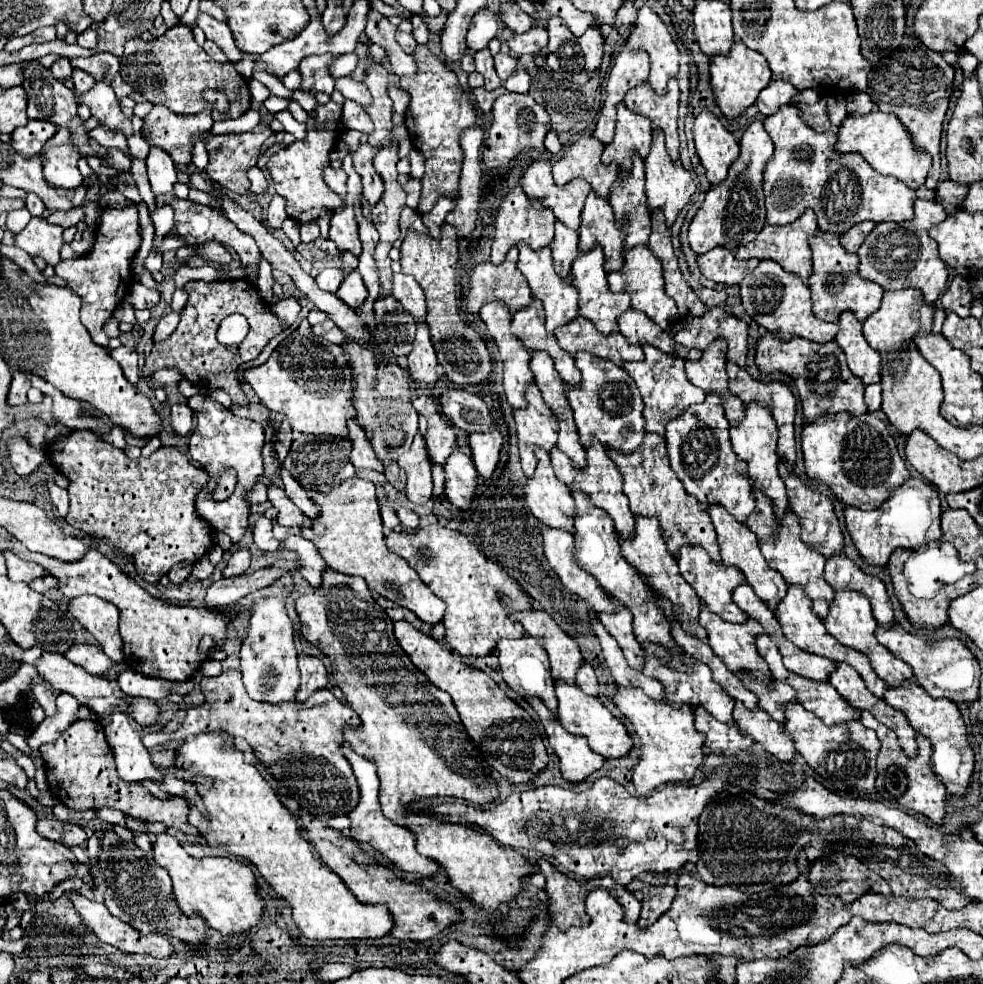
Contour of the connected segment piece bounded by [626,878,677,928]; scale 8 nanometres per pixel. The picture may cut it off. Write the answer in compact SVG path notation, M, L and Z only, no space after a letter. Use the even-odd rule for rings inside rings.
M633 879L626 889L630 892L640 890L643 892L643 912L639 918L639 926L647 928L659 920L661 914L665 914L677 894L676 886L651 886L638 879Z

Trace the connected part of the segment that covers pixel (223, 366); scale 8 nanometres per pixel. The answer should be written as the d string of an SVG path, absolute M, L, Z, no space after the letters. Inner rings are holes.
M191 280L185 284L185 290L189 294L189 300L181 312L181 320L175 328L175 332L153 346L151 354L145 360L145 376L149 378L151 372L161 368L175 368L197 388L225 390L233 404L247 404L247 396L243 394L239 380L237 380L237 366L253 360L259 356L259 352L265 348L265 344L283 332L287 328L285 322L275 318L269 310L269 306L259 298L257 288L249 284L247 280L223 280L223 282L203 282L203 280ZM231 314L243 314L251 326L247 338L237 346L223 346L217 342L215 332L219 324L231 316Z

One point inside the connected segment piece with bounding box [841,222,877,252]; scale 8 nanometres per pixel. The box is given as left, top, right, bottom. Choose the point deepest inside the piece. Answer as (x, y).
(852, 239)

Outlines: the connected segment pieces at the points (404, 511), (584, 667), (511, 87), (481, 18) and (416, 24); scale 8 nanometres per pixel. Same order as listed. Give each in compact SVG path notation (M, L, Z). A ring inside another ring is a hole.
M399 506L399 508L397 508L397 516L399 516L399 520L401 520L401 524L403 524L405 528L415 530L415 528L419 526L419 516L411 510L411 506Z
M583 662L579 666L575 682L577 682L577 686L581 690L585 690L585 694L589 694L589 696L597 696L599 694L599 690L597 690L597 676L595 676L593 666L589 662Z
M517 64L517 74L513 74L513 78L507 78L503 82L503 86L509 92L521 92L521 94L527 94L529 84L531 84L531 76L529 76L529 72L521 64Z
M481 8L481 12L477 12L473 16L473 22L469 26L467 46L473 48L473 50L485 48L487 42L491 38L495 38L497 30L499 30L499 16L489 8Z
M413 14L411 24L413 24L413 38L417 40L417 44L425 44L425 40L429 36L429 28L425 26L425 20L419 14Z

